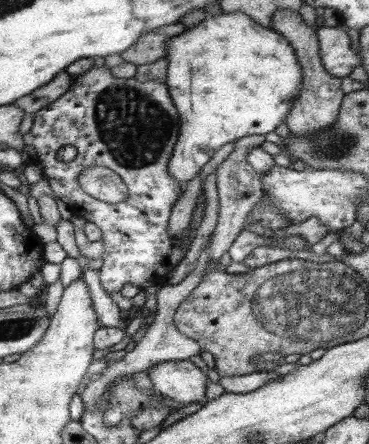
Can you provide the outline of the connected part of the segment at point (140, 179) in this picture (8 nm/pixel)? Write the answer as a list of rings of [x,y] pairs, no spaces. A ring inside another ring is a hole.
[[[90,68],[82,76],[74,78],[72,90],[64,94],[62,100],[56,100],[50,106],[44,106],[34,114],[34,122],[30,132],[22,138],[24,144],[32,146],[36,150],[36,162],[42,166],[42,174],[48,178],[48,184],[52,188],[52,194],[58,202],[64,202],[74,214],[86,216],[102,230],[102,268],[98,272],[102,290],[112,296],[118,294],[124,286],[134,286],[138,290],[144,288],[144,284],[156,284],[156,286],[168,286],[168,274],[182,262],[184,252],[188,252],[184,246],[186,236],[192,226],[184,228],[180,236],[168,234],[168,214],[172,204],[178,200],[178,188],[180,182],[174,178],[172,172],[168,172],[168,162],[174,152],[174,140],[176,134],[180,134],[180,116],[176,116],[174,100],[168,96],[166,84],[160,82],[140,82],[136,78],[114,78],[108,68]],[[72,144],[78,152],[72,162],[60,162],[54,158],[54,152],[64,146]],[[86,166],[106,166],[112,168],[128,186],[128,196],[120,204],[102,204],[96,202],[90,194],[86,194],[78,182],[78,176],[82,174],[82,168]],[[168,256],[172,256],[172,268],[156,268],[160,262],[166,262]]]

